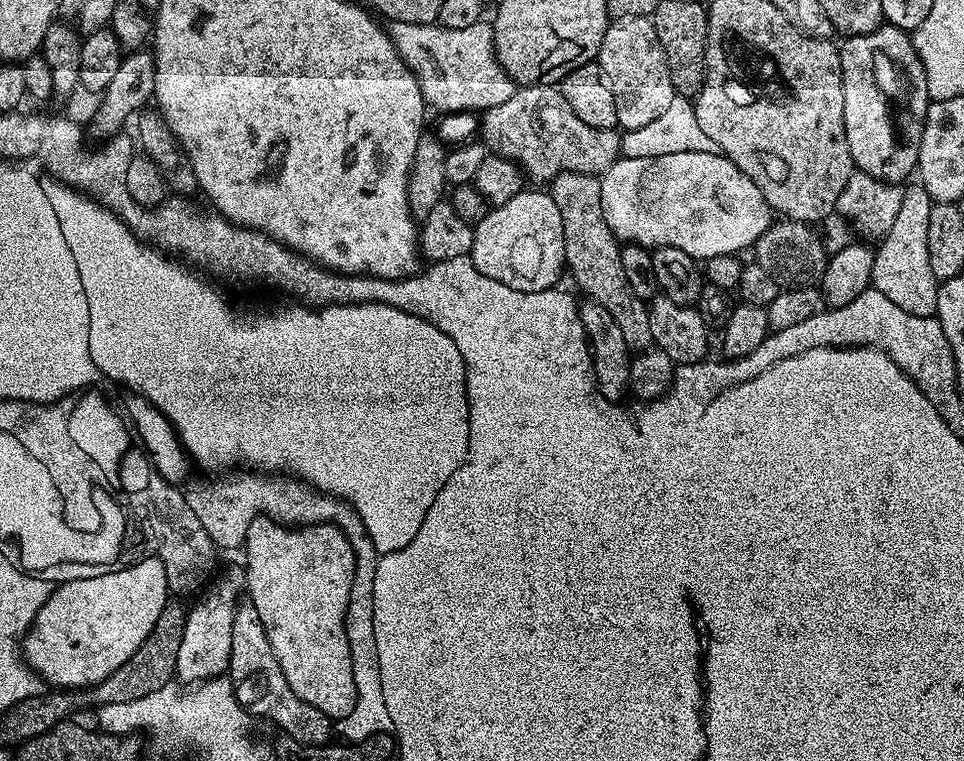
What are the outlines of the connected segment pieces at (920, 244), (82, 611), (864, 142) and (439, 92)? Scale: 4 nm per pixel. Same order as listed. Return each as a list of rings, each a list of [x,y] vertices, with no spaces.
[[[912,183],[904,188],[902,206],[898,206],[898,214],[894,214],[894,226],[890,226],[890,230],[877,243],[880,245],[875,245],[871,287],[886,294],[886,298],[890,298],[894,306],[906,310],[906,314],[935,316],[938,281],[930,270],[930,250],[926,246],[930,210],[934,201],[930,194],[926,194],[923,184]]]
[[[155,558],[137,560],[99,574],[80,575],[84,576],[53,587],[50,598],[42,610],[38,610],[22,641],[25,664],[45,685],[57,684],[67,690],[92,688],[110,678],[110,674],[114,674],[114,670],[123,666],[136,651],[132,648],[56,648],[56,644],[40,644],[36,636],[44,636],[44,632],[108,632],[108,620],[144,620],[144,633],[150,634],[154,622],[158,622],[158,614],[162,614],[162,606],[166,606],[170,598],[166,570]]]
[[[887,22],[870,34],[849,36],[843,43],[839,45],[839,50],[842,86],[846,98],[844,121],[852,163],[859,171],[885,180],[887,184],[903,185],[909,179],[907,176],[917,171],[920,163],[920,143],[930,103],[926,70],[914,50],[911,35]]]
[[[393,20],[387,25],[386,31],[402,62],[415,74],[424,95],[424,103],[429,109],[437,108],[440,114],[483,114],[489,108],[502,106],[502,102],[516,92],[516,81],[510,79],[496,57],[491,23],[481,22],[465,26],[463,30],[450,30],[438,22],[415,24]]]

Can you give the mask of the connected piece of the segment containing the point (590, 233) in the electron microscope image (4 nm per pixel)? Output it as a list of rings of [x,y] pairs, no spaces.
[[[561,172],[551,181],[550,194],[562,214],[564,231],[564,262],[567,271],[572,271],[576,284],[602,310],[613,316],[615,324],[622,330],[629,349],[644,350],[653,343],[650,334],[649,305],[634,294],[620,259],[621,245],[610,230],[602,214],[602,190],[600,176],[586,172]]]

